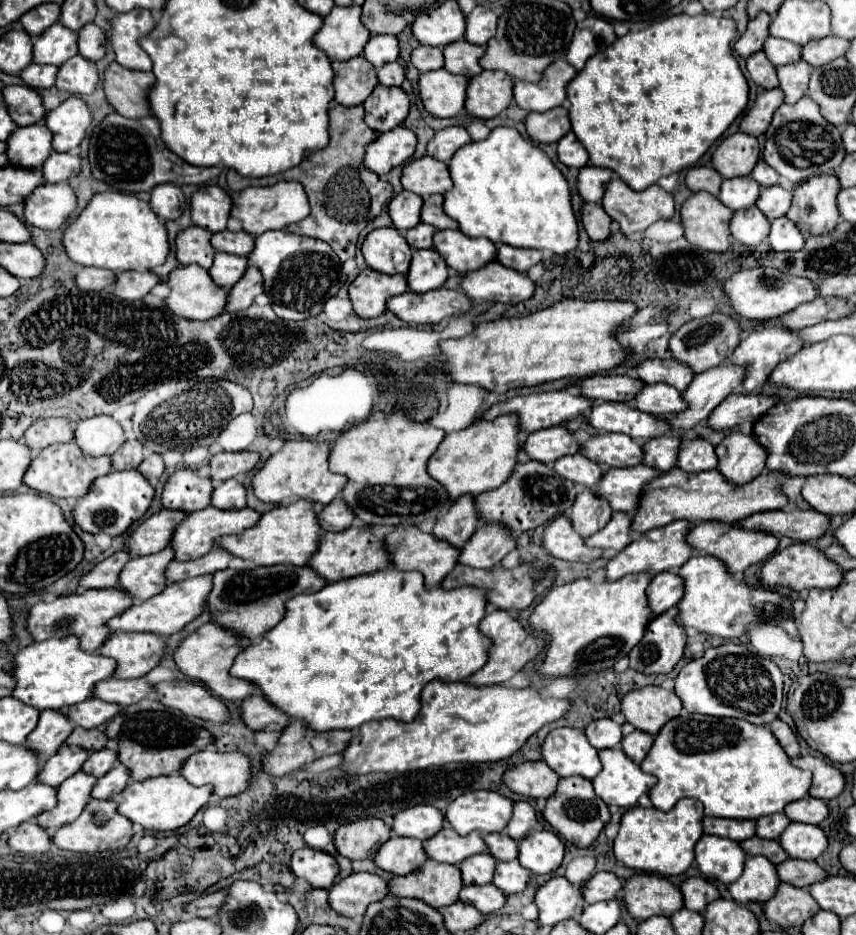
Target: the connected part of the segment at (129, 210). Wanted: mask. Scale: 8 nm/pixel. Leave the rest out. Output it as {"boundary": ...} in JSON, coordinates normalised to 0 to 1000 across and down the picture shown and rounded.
{"boundary":[[[123,204],[109,209],[104,219],[97,224],[97,228],[78,243],[76,266],[78,266],[78,273],[85,275],[85,279],[92,283],[120,286],[120,288],[130,288],[134,292],[144,292],[144,290],[178,290],[179,286],[190,283],[200,268],[200,262],[197,262],[193,239],[179,228],[179,224],[172,215],[160,213],[158,207]]]}

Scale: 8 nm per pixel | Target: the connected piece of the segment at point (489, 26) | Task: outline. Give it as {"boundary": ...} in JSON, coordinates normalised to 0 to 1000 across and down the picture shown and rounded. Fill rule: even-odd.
{"boundary":[[[557,5],[546,16],[543,44],[555,48],[569,48],[569,44],[578,37],[578,33],[581,33],[581,16],[571,7]]]}

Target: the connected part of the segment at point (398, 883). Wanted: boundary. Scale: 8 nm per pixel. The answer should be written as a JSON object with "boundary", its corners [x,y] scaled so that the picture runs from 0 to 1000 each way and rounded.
{"boundary":[[[506,919],[478,936],[459,938],[454,942],[454,953],[459,957],[492,961],[508,972],[532,966],[536,961],[539,949],[541,942],[536,927],[515,925]]]}

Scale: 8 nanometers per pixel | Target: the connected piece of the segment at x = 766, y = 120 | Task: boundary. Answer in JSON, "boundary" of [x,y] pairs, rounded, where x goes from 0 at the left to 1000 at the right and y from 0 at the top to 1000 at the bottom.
{"boundary":[[[898,95],[887,99],[882,106],[882,112],[875,117],[875,121],[866,129],[866,140],[880,147],[891,144],[896,136],[901,134],[903,121],[915,112],[915,104],[917,102],[912,99],[912,95]]]}

